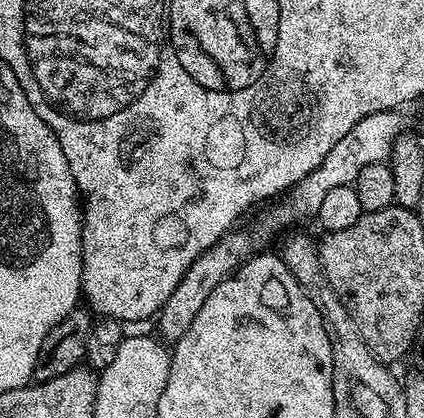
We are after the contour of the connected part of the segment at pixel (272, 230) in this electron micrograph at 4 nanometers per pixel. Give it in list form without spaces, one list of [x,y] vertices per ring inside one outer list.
[[[382,110],[380,114],[370,114],[367,118],[362,118],[349,132],[345,132],[345,136],[341,136],[341,140],[337,140],[337,144],[333,144],[333,148],[329,148],[329,154],[325,156],[325,160],[321,160],[321,164],[317,168],[313,168],[313,172],[309,172],[300,182],[293,187],[293,195],[295,199],[287,202],[284,206],[279,206],[276,210],[271,210],[263,219],[260,220],[259,226],[267,234],[275,234],[286,231],[288,228],[294,227],[295,221],[302,214],[318,211],[321,200],[324,199],[325,192],[329,192],[329,188],[341,188],[355,183],[357,176],[361,172],[361,168],[365,168],[369,164],[377,164],[378,162],[387,162],[391,156],[391,146],[395,143],[395,139],[404,133],[402,113],[395,110]]]

